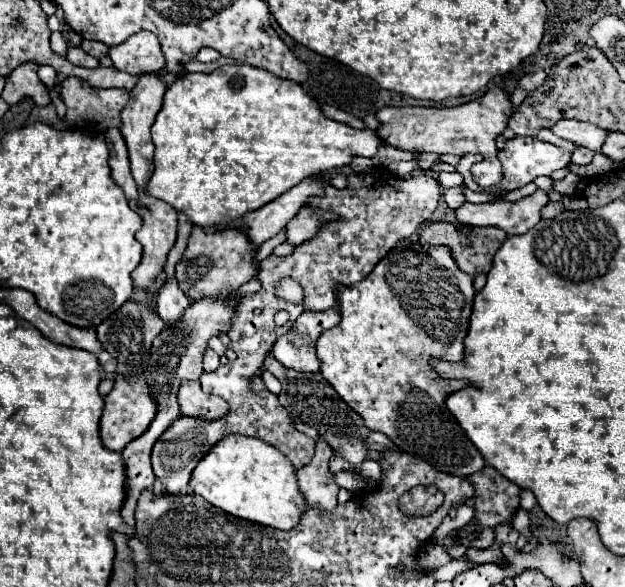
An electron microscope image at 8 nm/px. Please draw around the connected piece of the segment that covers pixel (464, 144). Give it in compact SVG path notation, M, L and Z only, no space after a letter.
M491 88L481 98L455 108L381 108L377 112L377 120L381 122L377 136L389 146L409 152L435 152L455 156L483 154L487 160L493 160L497 156L495 138L505 130L511 112L513 106L509 96L501 88Z

